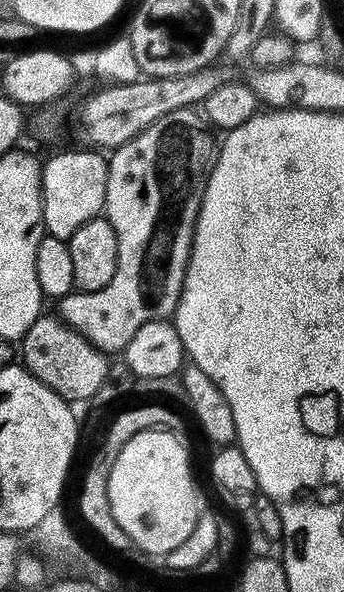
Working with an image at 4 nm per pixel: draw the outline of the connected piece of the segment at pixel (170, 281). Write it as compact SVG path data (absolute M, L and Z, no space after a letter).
M194 108L173 110L110 154L103 213L117 235L117 271L113 271L113 279L109 279L101 291L72 292L70 303L60 304L63 306L57 309L57 316L67 326L75 329L94 349L100 349L105 355L122 354L129 339L133 339L145 323L174 318L185 283L195 221L199 218L199 204L203 202L207 174L217 156L217 141L203 130L202 124L204 122Z

